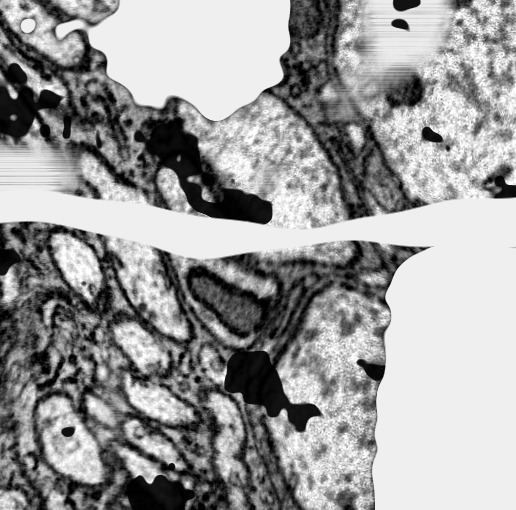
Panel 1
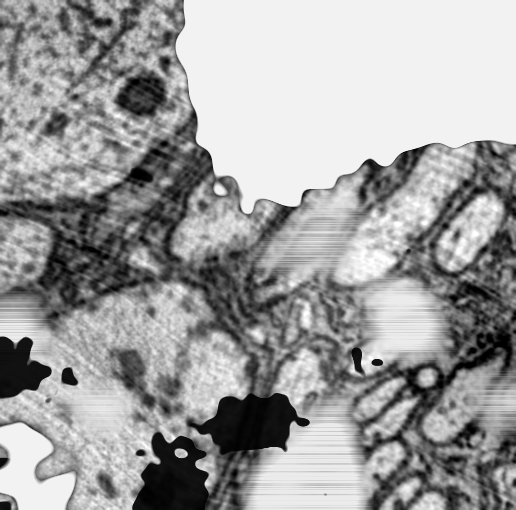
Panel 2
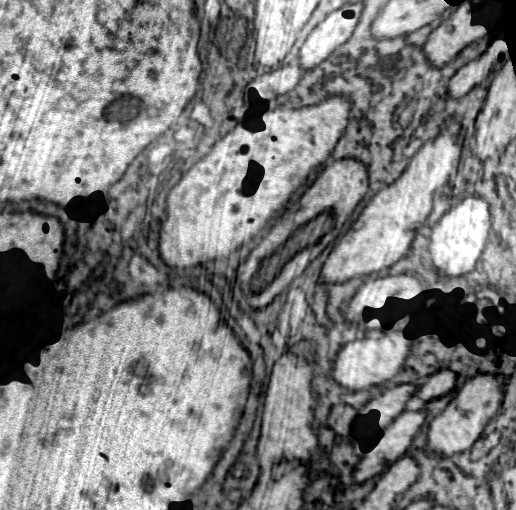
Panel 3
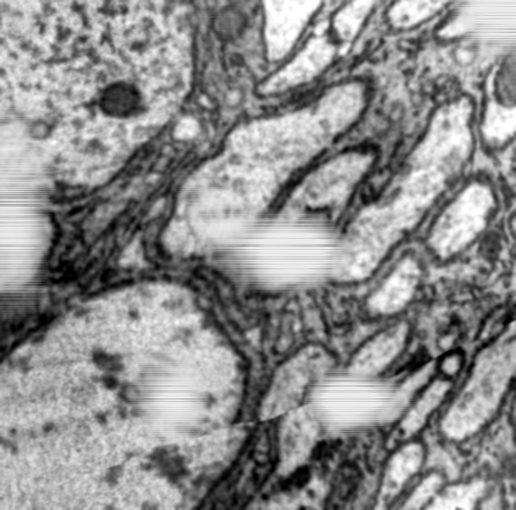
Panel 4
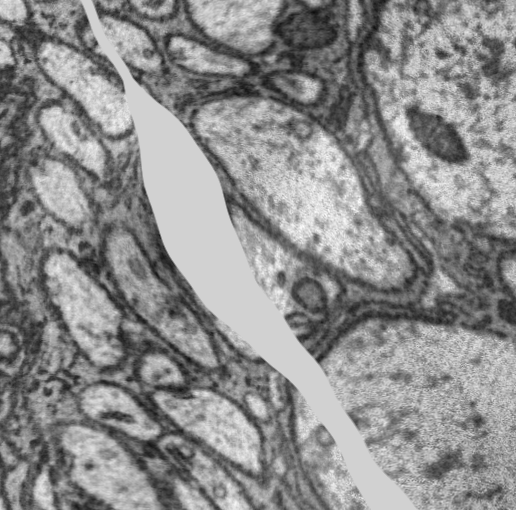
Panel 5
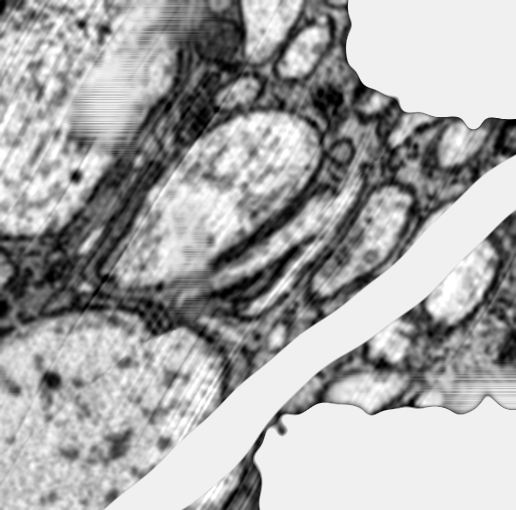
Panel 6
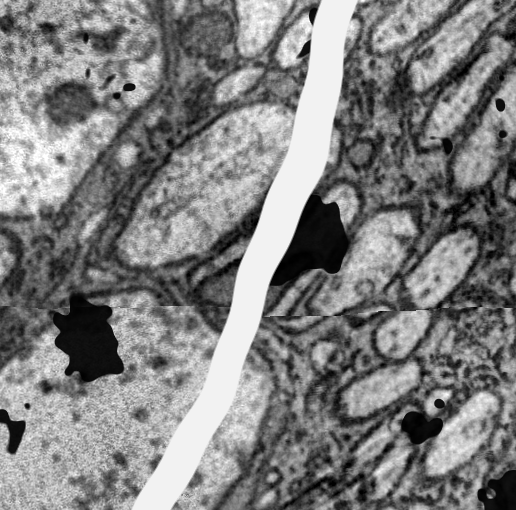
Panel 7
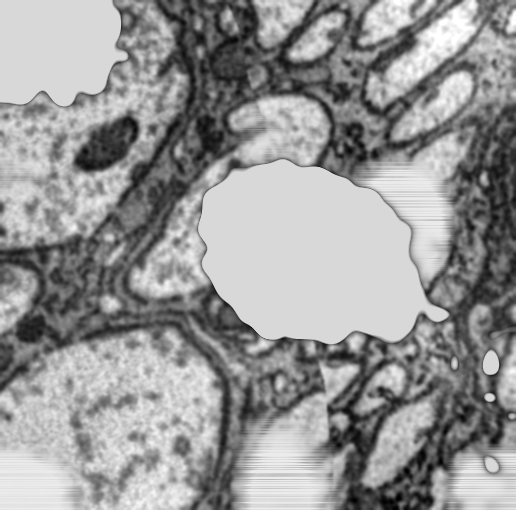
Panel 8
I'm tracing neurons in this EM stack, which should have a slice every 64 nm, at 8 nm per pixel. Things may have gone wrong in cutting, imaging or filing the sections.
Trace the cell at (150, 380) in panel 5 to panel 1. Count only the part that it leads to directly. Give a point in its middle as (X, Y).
(148, 358)

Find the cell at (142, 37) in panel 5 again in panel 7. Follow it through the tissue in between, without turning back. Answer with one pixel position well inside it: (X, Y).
(421, 7)

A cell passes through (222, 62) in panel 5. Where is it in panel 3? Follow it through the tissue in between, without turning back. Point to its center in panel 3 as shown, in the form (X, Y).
(339, 25)

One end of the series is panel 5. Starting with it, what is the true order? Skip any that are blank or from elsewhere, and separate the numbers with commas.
5, 8, 6, 7, 1, 3, 2, 4

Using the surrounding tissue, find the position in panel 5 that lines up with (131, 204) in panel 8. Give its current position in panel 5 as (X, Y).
(397, 182)

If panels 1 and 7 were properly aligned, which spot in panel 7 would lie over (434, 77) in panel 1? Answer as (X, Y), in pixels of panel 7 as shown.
(33, 92)

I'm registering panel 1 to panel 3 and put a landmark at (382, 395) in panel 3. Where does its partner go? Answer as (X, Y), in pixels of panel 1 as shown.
(139, 421)

